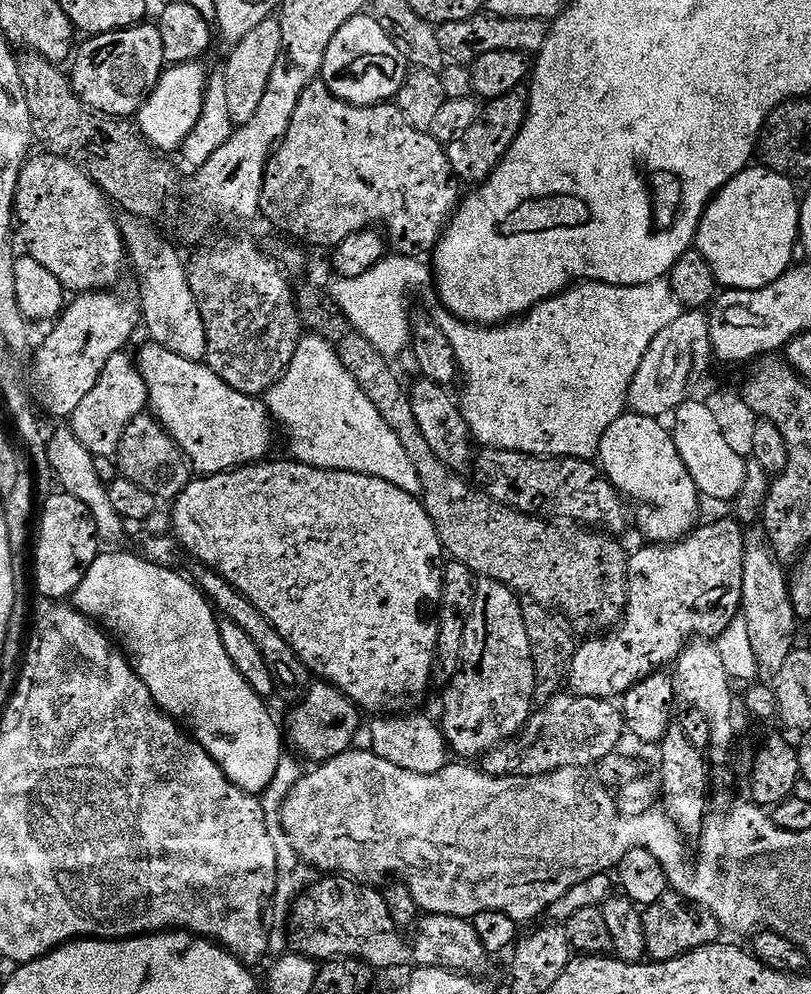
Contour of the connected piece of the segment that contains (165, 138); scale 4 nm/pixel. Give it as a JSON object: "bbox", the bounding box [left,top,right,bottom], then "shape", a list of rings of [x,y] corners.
{"bbox":[138,63,209,153],"shape":[[[203,63],[177,64],[165,67],[160,81],[148,93],[147,100],[138,113],[140,135],[157,153],[179,153],[188,135],[198,126],[203,114],[204,92],[207,90],[209,73],[204,72]]]}

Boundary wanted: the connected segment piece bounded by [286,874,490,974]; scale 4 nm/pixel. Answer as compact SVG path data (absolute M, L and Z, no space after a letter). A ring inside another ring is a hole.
M339 874L309 884L292 904L286 921L291 951L315 962L355 958L373 970L404 968L411 960L416 966L430 961L431 967L451 968L453 972L465 974L480 974L487 966L490 956L478 938L475 923L462 916L425 915L415 929L416 945L411 948L404 941L402 928L395 924L387 910L383 891L375 890L367 883L357 883ZM431 956L433 960L428 960Z

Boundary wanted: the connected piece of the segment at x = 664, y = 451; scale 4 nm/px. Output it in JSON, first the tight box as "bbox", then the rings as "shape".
{"bbox":[598,411,700,545],"shape":[[[625,411],[602,434],[598,464],[611,484],[618,482],[618,486],[624,486],[623,495],[629,501],[637,500],[652,507],[641,514],[640,524],[649,541],[667,545],[668,540],[680,542],[691,533],[688,531],[696,522],[694,514],[698,510],[700,496],[675,448],[671,431],[660,424],[661,421],[654,417]]]}

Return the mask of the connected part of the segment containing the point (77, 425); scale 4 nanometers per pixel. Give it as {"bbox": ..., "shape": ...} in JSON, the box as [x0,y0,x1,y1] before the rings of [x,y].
{"bbox":[71,351,148,458],"shape":[[[127,351],[114,354],[114,358],[106,362],[94,390],[90,390],[90,394],[75,405],[76,409],[71,409],[72,431],[97,458],[111,457],[118,444],[117,438],[124,435],[129,422],[148,408],[148,387],[140,376],[137,361],[133,357],[131,360],[128,355]]]}

